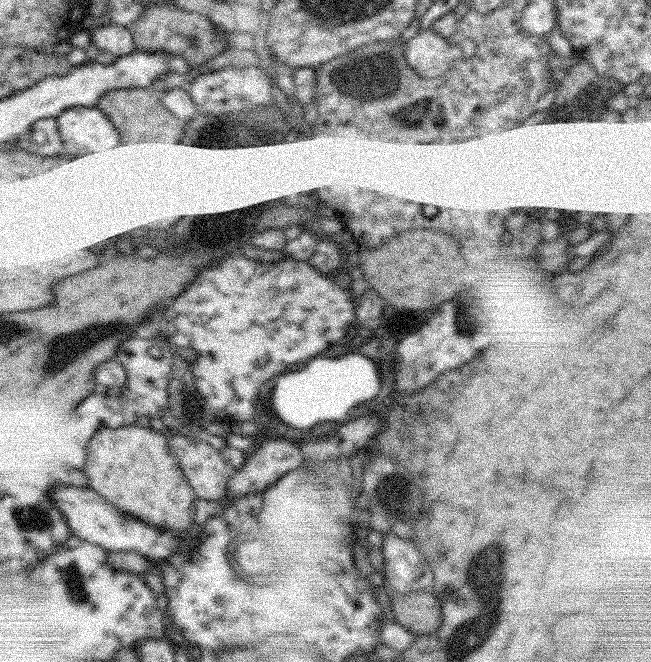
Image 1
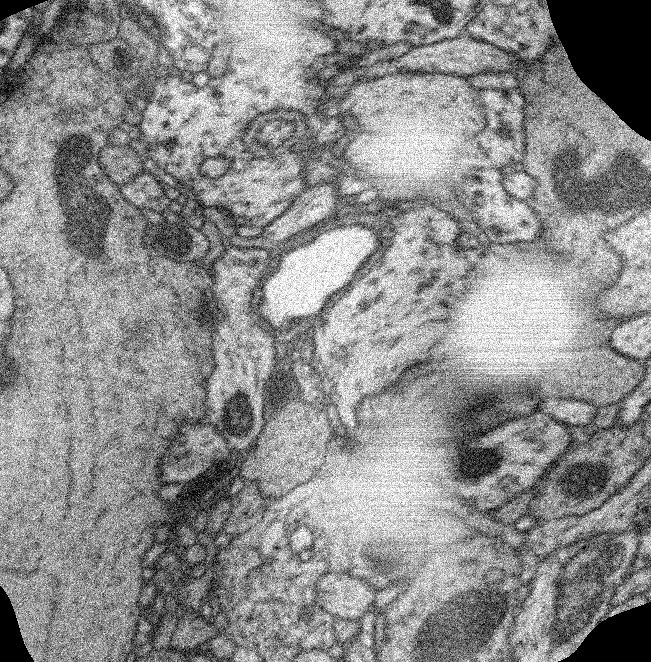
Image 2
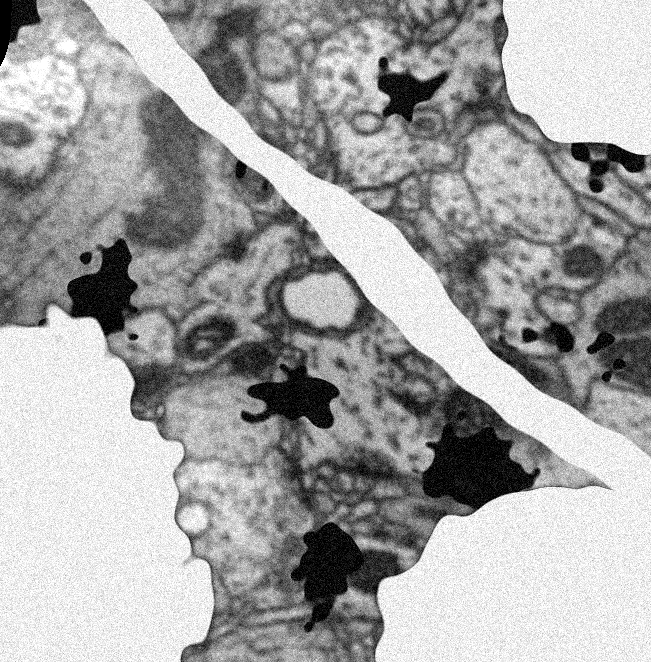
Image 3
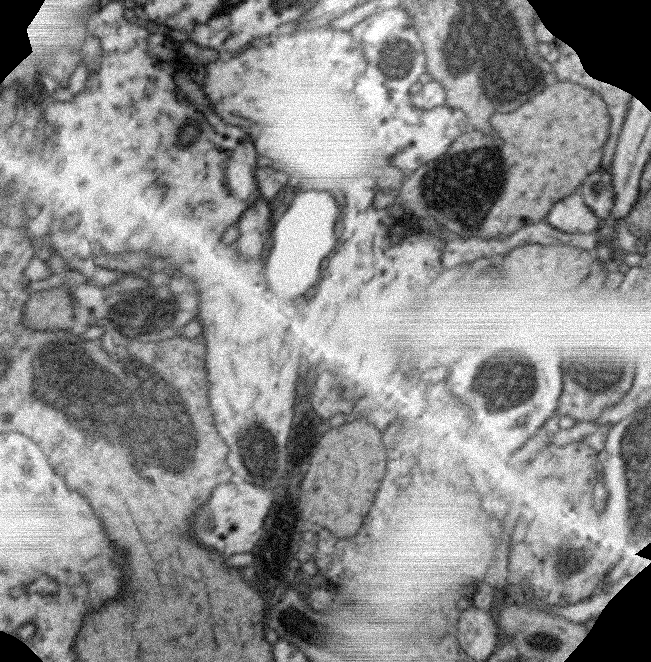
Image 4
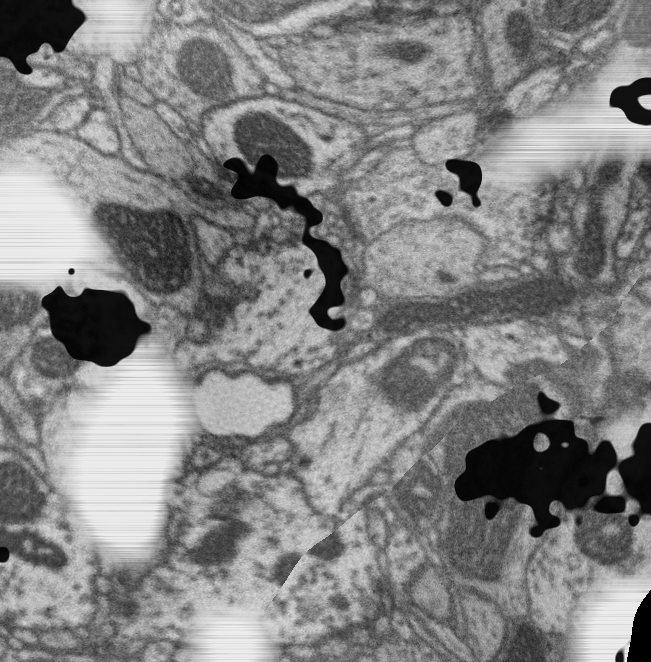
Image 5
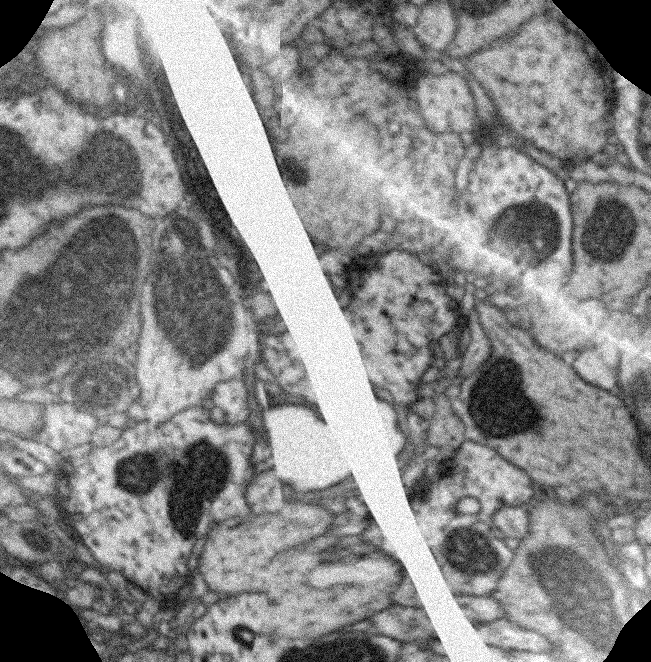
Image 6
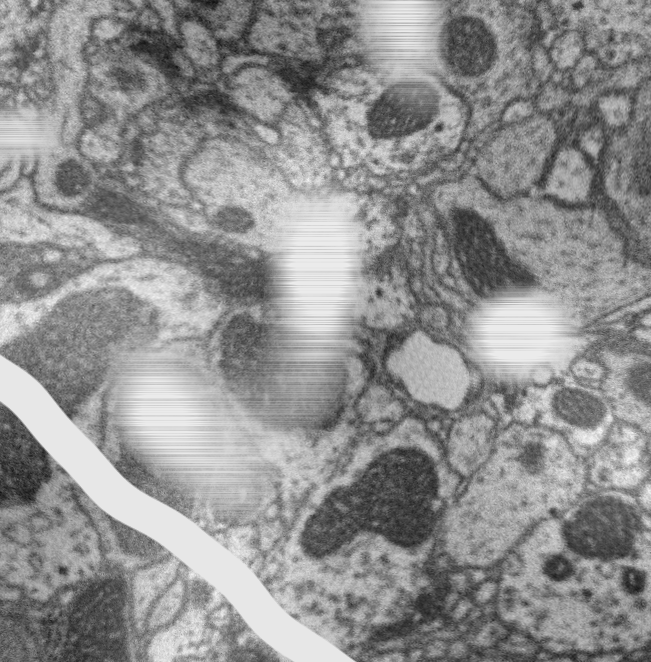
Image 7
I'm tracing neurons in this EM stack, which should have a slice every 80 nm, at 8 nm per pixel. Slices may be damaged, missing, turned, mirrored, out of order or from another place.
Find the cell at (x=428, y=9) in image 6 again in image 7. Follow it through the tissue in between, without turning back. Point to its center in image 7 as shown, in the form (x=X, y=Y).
(x=200, y=47)

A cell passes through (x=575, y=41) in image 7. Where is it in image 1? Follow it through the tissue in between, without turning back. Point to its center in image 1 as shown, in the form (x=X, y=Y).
(x=118, y=40)

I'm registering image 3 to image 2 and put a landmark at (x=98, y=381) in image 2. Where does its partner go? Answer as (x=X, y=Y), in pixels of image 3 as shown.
(x=96, y=223)

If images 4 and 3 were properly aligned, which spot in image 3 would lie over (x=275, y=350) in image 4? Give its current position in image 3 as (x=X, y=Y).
(x=267, y=289)

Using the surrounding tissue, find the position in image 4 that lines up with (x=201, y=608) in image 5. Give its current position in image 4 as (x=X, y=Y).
(x=118, y=100)

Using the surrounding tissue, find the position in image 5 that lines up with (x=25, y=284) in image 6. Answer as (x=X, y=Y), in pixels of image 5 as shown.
(x=520, y=509)

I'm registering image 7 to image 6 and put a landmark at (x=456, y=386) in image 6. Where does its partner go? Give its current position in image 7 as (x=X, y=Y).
(x=449, y=272)

